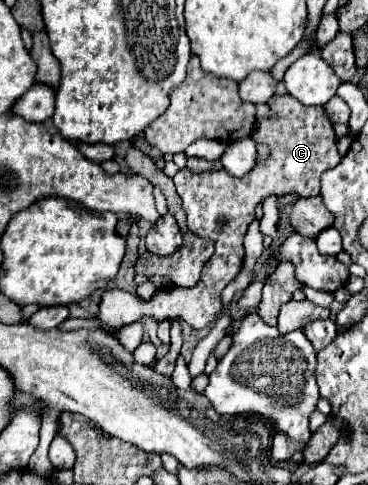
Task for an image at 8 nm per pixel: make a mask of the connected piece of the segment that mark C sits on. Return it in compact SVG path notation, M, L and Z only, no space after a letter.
M283 94L273 96L269 106L275 112L275 118L257 120L257 132L253 140L267 144L271 158L265 164L257 164L249 176L231 178L225 170L219 172L201 172L193 174L187 168L181 168L175 176L175 188L183 200L183 210L187 214L187 226L193 234L209 238L215 242L215 254L205 262L201 280L193 288L183 286L169 286L159 288L149 300L143 300L137 294L113 288L105 290L101 304L99 304L99 328L109 332L111 328L123 328L127 324L137 322L139 318L155 318L161 320L175 320L183 318L193 328L207 328L217 320L221 314L221 292L223 288L239 274L243 264L243 238L249 224L255 218L255 206L265 200L269 194L285 196L285 194L299 194L299 196L317 196L319 194L319 178L325 170L335 168L341 162L337 152L337 136L335 128L329 122L323 106L305 106L297 98Z

